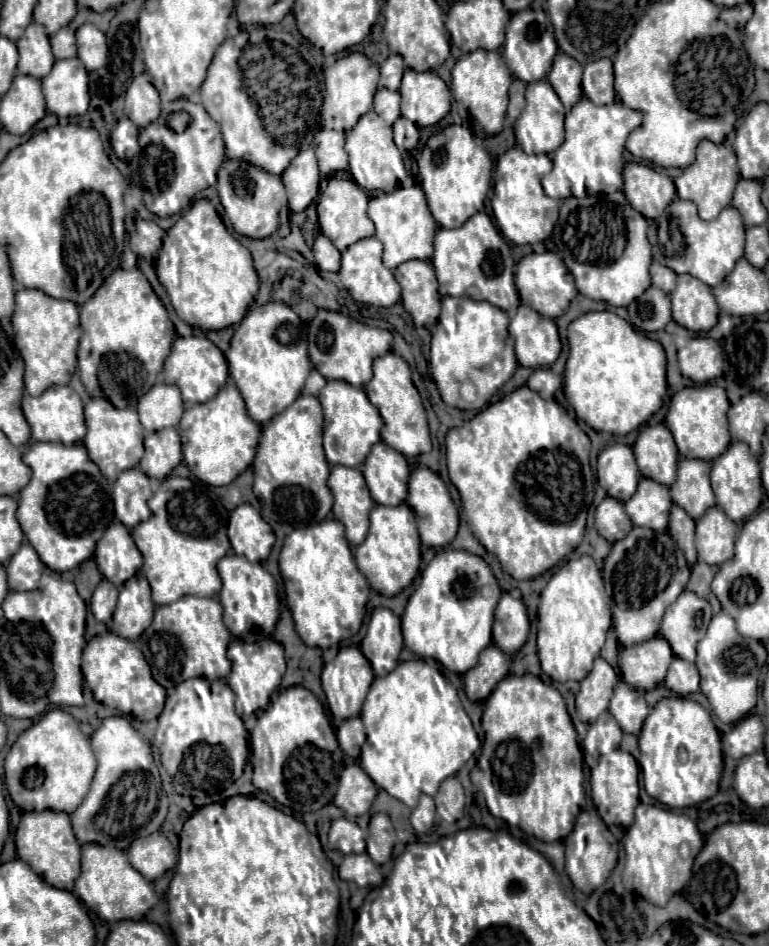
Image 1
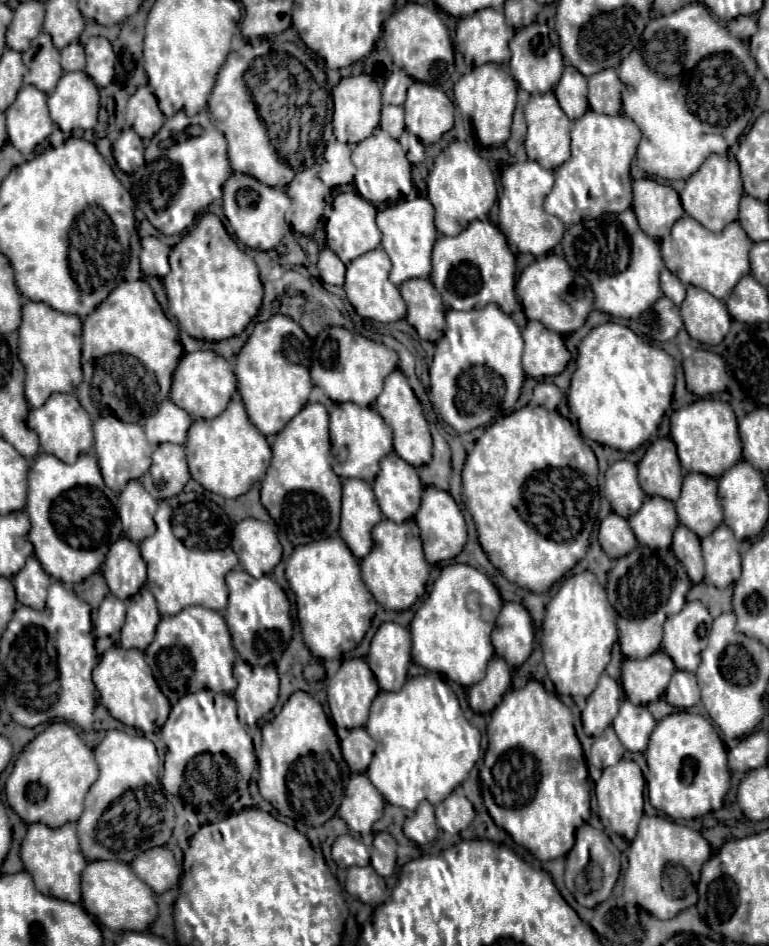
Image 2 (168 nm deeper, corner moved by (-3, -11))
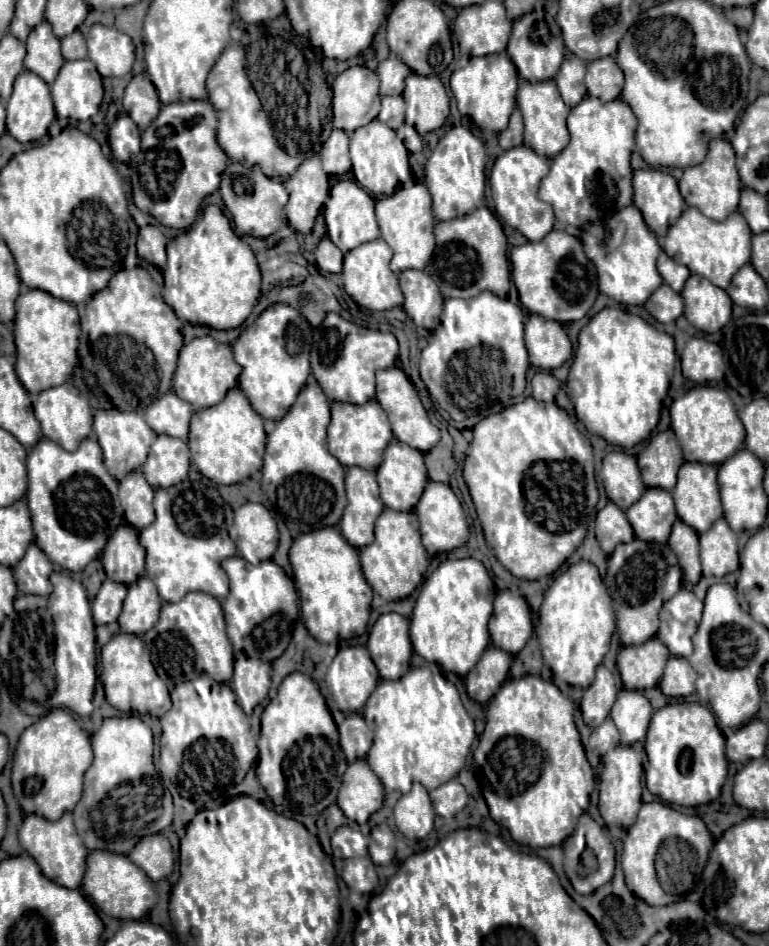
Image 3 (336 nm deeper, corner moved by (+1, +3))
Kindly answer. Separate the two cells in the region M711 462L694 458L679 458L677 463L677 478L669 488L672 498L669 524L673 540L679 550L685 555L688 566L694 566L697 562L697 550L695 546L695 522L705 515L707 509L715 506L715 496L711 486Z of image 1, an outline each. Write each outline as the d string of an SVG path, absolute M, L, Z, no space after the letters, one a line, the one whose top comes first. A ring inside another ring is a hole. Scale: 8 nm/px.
M679 458L677 478L669 488L673 504L682 507L695 522L715 506L710 473L711 462Z
M672 504L667 532L670 531L673 540L679 550L685 555L688 566L694 566L697 562L697 550L695 546L695 520L689 517L682 507Z

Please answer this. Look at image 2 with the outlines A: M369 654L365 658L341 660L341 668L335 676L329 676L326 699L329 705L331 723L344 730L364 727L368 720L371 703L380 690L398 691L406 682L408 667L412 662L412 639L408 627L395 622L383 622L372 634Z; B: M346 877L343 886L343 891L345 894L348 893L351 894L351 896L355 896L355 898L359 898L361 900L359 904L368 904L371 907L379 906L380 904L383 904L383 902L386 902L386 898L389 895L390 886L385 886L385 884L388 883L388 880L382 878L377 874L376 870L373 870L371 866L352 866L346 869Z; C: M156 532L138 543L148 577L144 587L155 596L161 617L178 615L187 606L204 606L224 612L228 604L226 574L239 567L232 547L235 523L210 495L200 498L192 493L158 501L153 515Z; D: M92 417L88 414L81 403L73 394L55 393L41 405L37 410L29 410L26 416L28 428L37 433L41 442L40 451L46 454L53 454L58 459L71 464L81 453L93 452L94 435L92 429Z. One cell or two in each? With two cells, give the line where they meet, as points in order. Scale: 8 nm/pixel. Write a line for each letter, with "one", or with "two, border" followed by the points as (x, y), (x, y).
A: two, border (364, 658), (373, 674), (380, 689)
B: one
C: one
D: one

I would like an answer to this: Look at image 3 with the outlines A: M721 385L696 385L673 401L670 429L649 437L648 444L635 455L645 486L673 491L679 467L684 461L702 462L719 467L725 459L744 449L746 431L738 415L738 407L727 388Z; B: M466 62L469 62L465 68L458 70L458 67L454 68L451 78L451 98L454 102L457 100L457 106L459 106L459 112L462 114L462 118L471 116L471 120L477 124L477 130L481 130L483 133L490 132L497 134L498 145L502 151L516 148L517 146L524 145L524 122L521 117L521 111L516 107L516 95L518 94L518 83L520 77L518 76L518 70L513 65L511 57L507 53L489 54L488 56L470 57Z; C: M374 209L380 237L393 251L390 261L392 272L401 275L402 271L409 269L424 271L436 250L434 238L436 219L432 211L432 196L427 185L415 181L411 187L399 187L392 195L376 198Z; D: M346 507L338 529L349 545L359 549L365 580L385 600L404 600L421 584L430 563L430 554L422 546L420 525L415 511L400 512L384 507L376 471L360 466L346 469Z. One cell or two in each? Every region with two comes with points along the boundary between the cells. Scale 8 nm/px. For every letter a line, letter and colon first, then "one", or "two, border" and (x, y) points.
A: two, border (670, 429), (678, 442), (684, 460)
B: two, border (516, 107), (508, 117), (505, 128), (497, 134)
C: one
D: two, border (384, 507), (373, 526), (373, 541), (359, 549)

